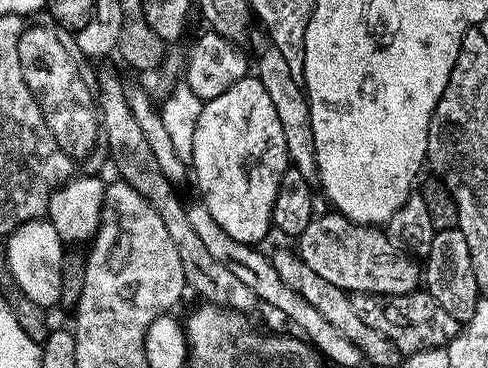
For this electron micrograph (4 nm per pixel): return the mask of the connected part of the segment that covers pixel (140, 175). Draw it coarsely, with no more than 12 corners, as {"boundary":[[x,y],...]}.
{"boundary":[[100,75],[102,139],[119,178],[162,217],[185,284],[203,302],[251,316],[258,307],[190,226],[155,168],[125,84]]}

